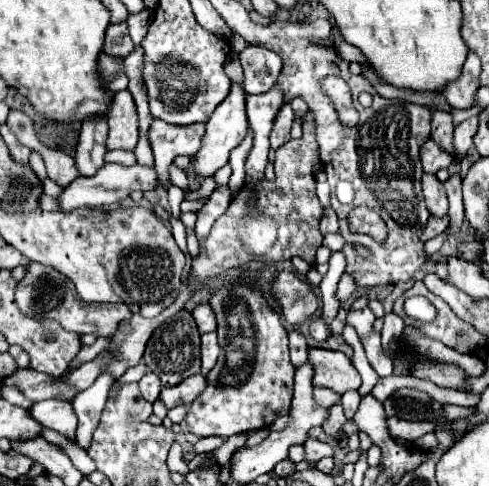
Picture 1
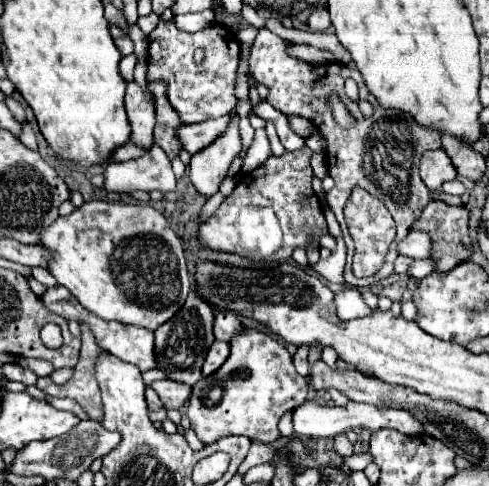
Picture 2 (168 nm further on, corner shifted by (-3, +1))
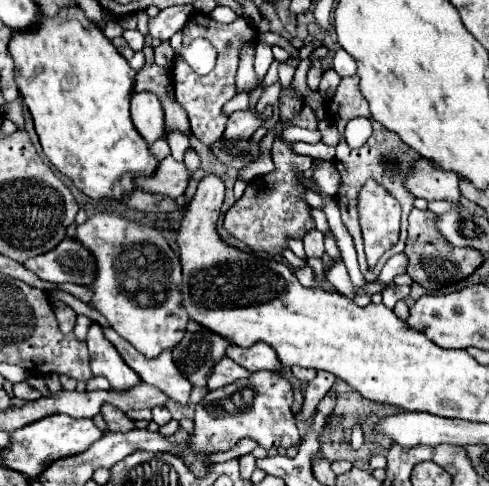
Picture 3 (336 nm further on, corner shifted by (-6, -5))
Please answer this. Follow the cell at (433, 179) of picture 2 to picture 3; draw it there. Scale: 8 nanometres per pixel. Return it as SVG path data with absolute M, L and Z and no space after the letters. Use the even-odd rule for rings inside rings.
M414 160L412 168L406 172L404 186L416 198L424 200L448 200L458 202L458 176L452 172L440 172L440 168L432 168L426 160Z

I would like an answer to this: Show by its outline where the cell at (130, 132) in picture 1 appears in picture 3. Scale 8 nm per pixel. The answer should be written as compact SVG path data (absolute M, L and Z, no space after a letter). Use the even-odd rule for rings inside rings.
M154 92L132 94L132 122L148 144L164 136L164 110Z

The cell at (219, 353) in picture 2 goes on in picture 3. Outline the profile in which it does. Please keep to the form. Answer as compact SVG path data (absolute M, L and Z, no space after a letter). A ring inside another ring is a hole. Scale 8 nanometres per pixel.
M224 358L220 360L220 364L216 364L216 368L212 370L212 376L208 378L208 388L210 390L218 390L218 388L224 388L228 384L234 384L238 380L244 380L248 378L250 372L240 368L236 362Z

